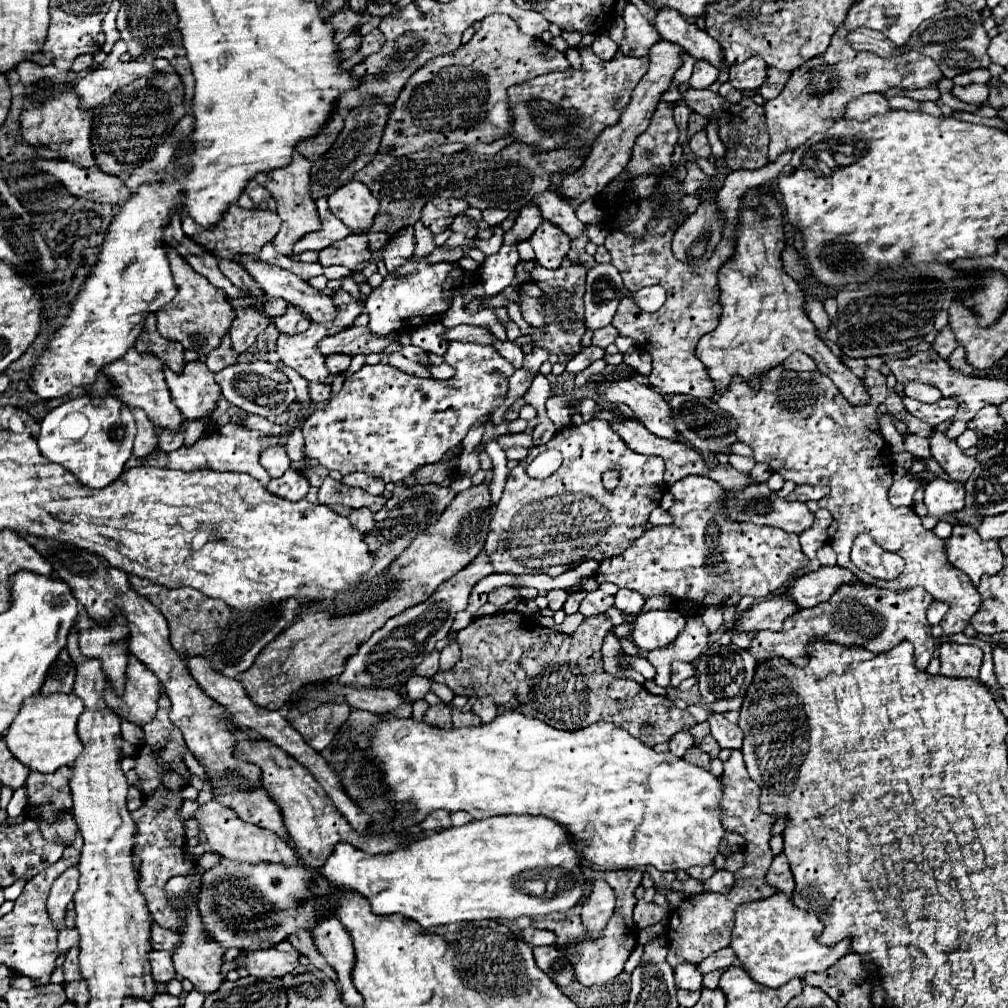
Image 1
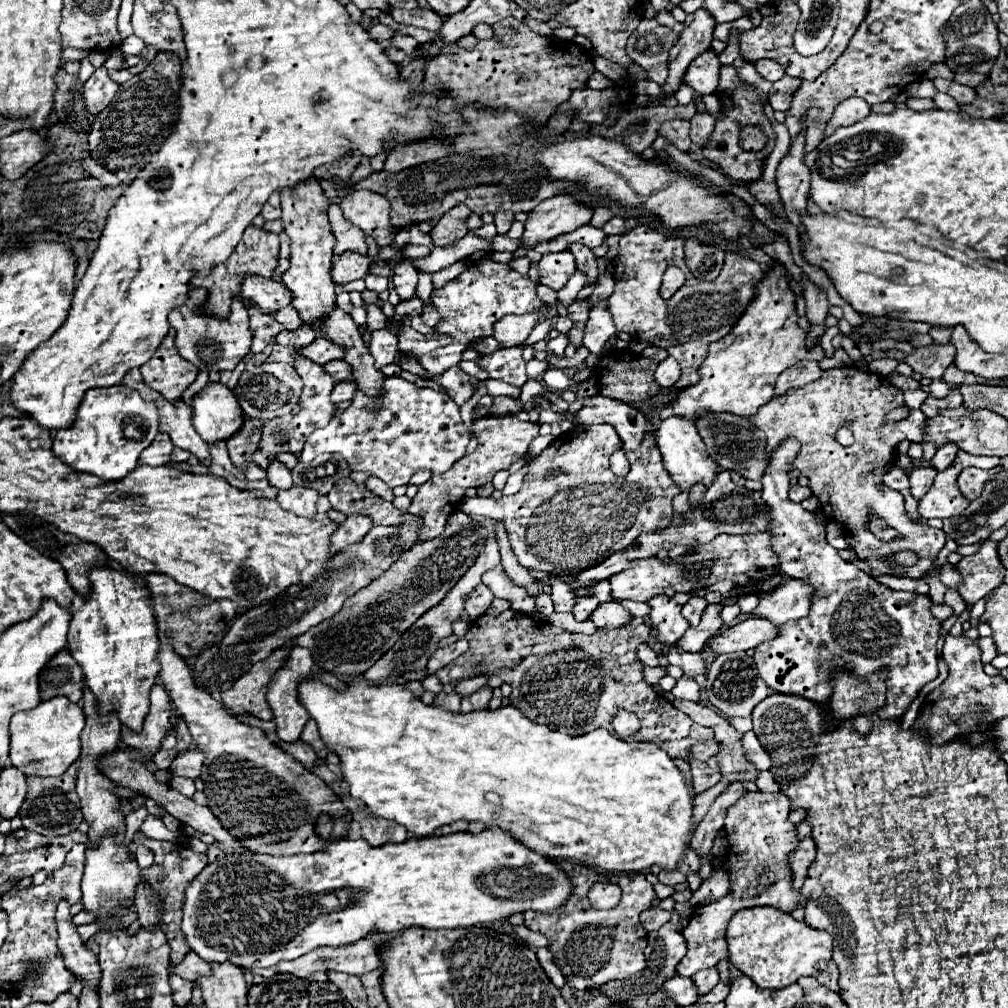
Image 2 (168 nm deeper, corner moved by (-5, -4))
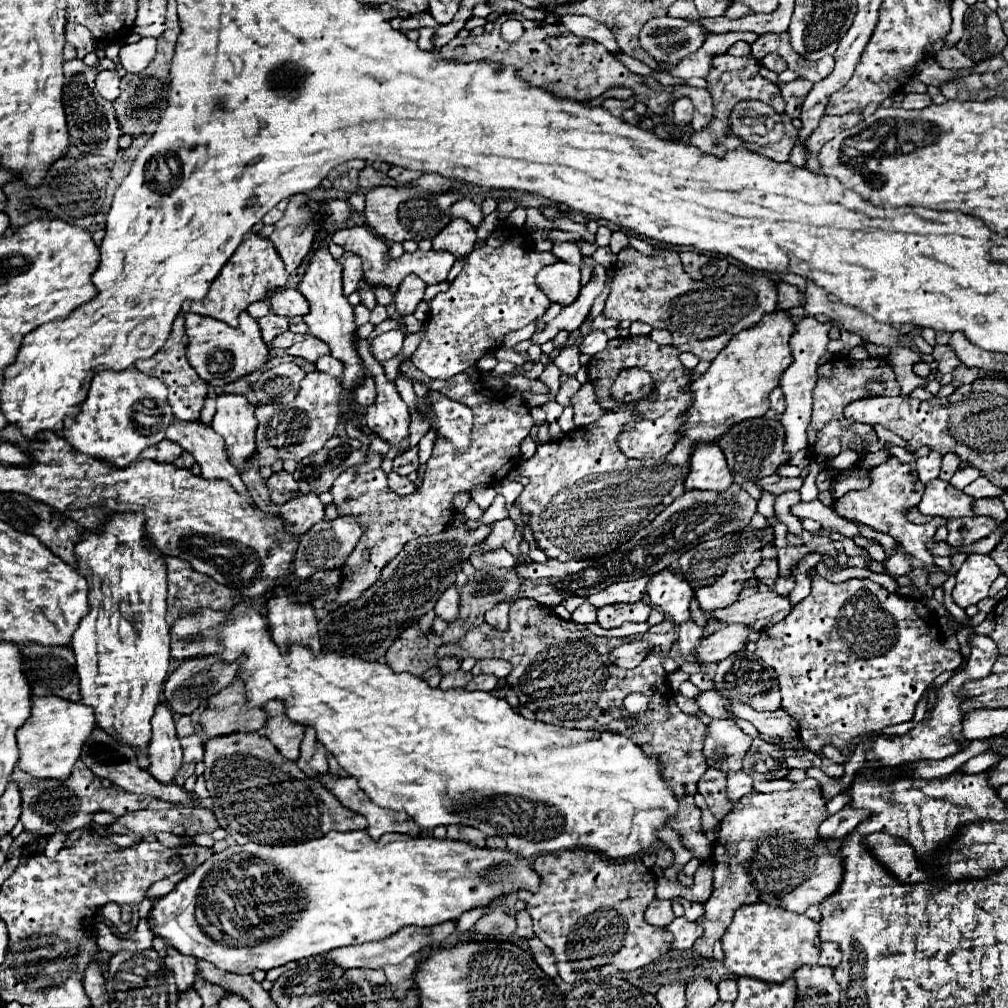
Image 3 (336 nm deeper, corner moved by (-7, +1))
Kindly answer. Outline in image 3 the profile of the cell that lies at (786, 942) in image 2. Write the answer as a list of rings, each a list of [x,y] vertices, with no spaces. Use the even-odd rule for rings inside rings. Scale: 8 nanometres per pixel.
[[[750,903],[736,909],[732,923],[722,935],[724,965],[738,977],[754,977],[768,983],[782,983],[802,965],[816,965],[820,949],[814,945],[818,937],[816,921],[806,915],[790,913],[768,903]]]

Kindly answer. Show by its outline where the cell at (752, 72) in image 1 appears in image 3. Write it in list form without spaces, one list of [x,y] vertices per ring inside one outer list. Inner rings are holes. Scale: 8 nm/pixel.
[[[770,53],[770,55],[766,55],[764,59],[762,59],[762,65],[764,67],[768,67],[770,71],[774,71],[774,73],[780,73],[780,71],[784,71],[788,65],[786,65],[786,61],[780,57],[780,55],[776,55],[776,53]]]

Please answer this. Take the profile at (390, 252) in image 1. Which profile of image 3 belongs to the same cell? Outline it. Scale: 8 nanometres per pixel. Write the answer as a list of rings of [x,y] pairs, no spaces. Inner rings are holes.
[[[414,273],[406,275],[394,295],[394,303],[396,303],[398,313],[400,315],[414,313],[416,305],[424,299],[424,289],[426,289],[426,283],[422,283],[422,279],[418,279],[418,275],[414,275]]]

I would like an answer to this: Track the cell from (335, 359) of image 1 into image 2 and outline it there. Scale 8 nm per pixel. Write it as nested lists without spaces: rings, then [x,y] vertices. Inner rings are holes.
[[[332,360],[324,366],[324,370],[336,380],[336,382],[342,382],[342,380],[350,380],[352,378],[352,368],[346,360]]]

